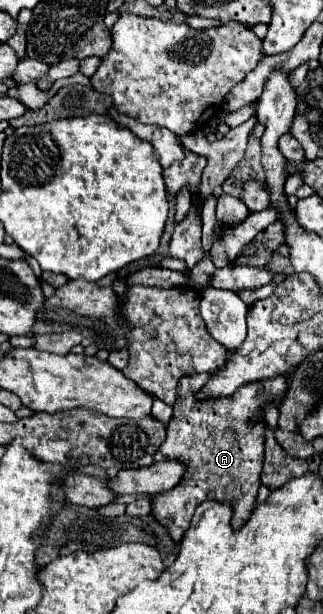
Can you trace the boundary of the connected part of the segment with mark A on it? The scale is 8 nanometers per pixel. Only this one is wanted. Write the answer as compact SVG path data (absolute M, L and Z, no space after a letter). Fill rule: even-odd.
M213 373L187 375L179 381L177 403L173 417L167 425L167 439L155 455L155 461L179 459L185 463L187 473L177 487L153 497L153 517L169 527L175 541L181 541L195 507L205 499L227 501L233 505L233 529L239 529L255 509L257 491L261 487L261 459L265 457L265 407L283 399L287 391L287 377L279 375L267 381L253 381L237 389L229 397L199 399L197 393L213 377ZM255 417L261 421L253 423Z

